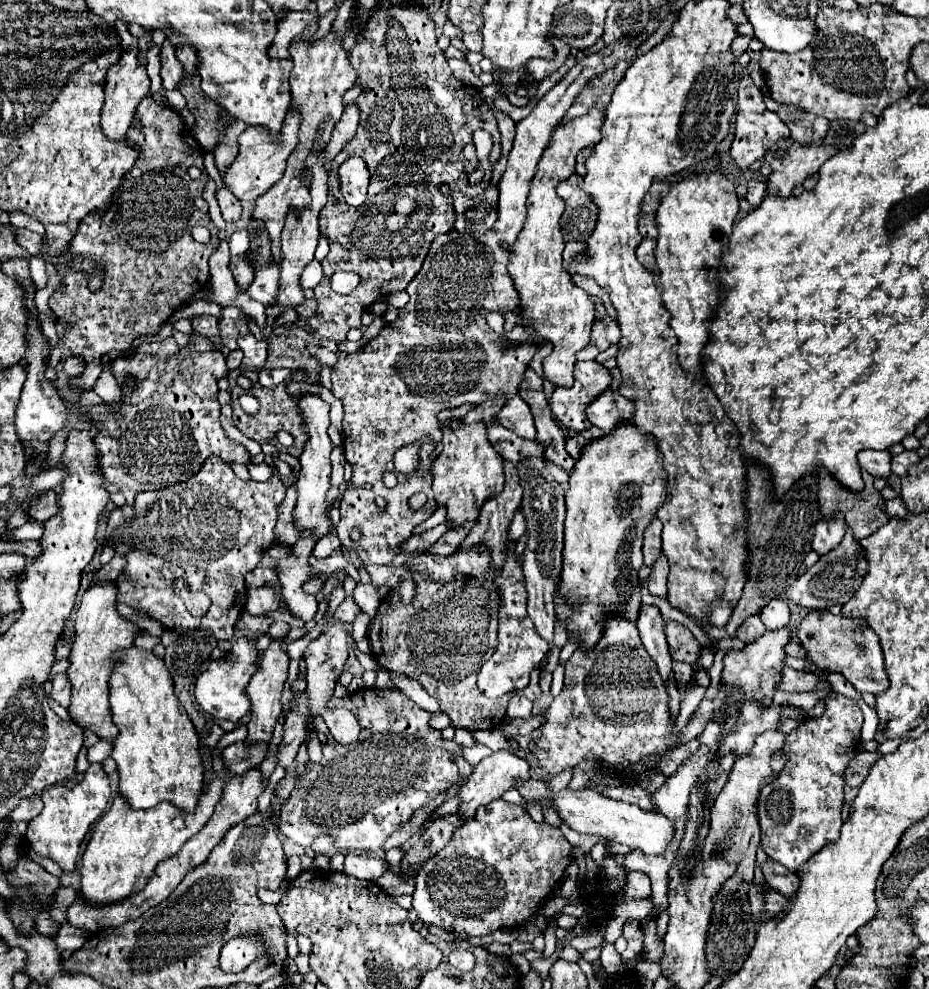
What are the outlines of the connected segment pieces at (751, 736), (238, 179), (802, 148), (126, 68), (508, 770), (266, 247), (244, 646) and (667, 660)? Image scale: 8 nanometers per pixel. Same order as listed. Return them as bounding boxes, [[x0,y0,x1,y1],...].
[[713,701,787,761],[223,107,299,201],[761,139,831,197],[101,21,149,139],[457,741,529,819],[245,217,279,305],[195,637,259,723],[637,605,673,681]]

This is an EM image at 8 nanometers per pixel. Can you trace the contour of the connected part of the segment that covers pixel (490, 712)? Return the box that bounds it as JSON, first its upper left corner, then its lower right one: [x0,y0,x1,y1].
[369,573,507,729]

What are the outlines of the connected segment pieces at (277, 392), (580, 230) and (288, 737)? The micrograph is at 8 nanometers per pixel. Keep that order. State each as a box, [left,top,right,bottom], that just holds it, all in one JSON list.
[[231,383,307,457],[557,175,597,241],[279,691,307,767]]

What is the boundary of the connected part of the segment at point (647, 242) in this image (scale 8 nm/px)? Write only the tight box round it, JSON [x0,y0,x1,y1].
[636,239,657,273]

